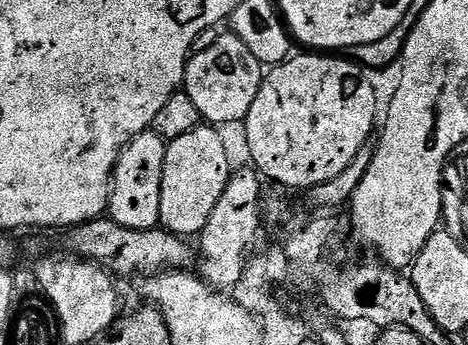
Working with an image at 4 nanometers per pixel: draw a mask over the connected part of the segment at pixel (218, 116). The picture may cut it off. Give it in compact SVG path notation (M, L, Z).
M222 32L211 48L203 48L190 57L185 66L183 92L191 96L206 123L225 128L228 122L244 123L247 112L251 112L251 104L255 104L255 96L259 96L262 77L261 62L251 56L247 44L231 32Z

